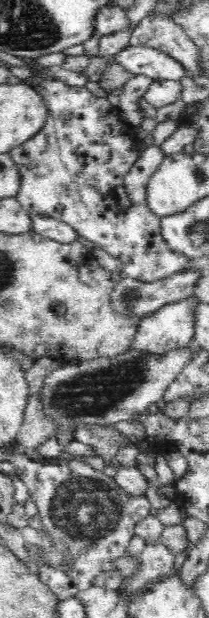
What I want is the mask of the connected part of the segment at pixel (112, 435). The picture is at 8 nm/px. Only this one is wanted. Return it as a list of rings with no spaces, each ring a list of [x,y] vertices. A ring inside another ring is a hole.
[[[90,425],[76,427],[76,440],[91,448],[95,456],[101,457],[106,465],[110,464],[128,439],[113,427]]]

